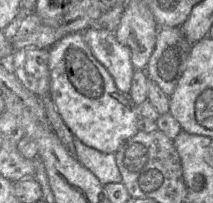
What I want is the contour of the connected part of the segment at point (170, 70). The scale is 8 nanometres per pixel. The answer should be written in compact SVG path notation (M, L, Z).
M157 27L155 47L145 72L168 97L176 88L191 49L180 27Z

